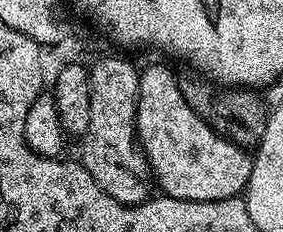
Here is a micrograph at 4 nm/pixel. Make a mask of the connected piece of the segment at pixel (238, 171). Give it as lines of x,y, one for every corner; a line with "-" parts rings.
167,66
139,70
139,99
135,132
153,171
154,181
164,195
177,200
212,202
238,198
246,191
252,155
244,147
223,138
181,96
176,71

